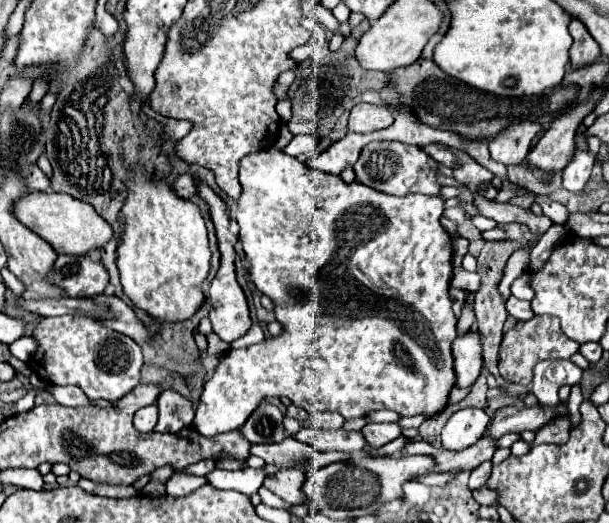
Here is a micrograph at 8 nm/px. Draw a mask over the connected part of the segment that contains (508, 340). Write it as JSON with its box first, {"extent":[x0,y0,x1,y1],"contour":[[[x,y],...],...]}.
{"extent":[499,316,579,386],"contour":[[[535,316],[527,322],[517,322],[515,328],[511,328],[503,334],[503,342],[499,348],[499,370],[505,380],[529,386],[531,378],[533,378],[533,368],[537,362],[549,360],[549,358],[565,360],[565,358],[571,358],[575,352],[579,352],[579,344],[561,332],[559,318]]]}

